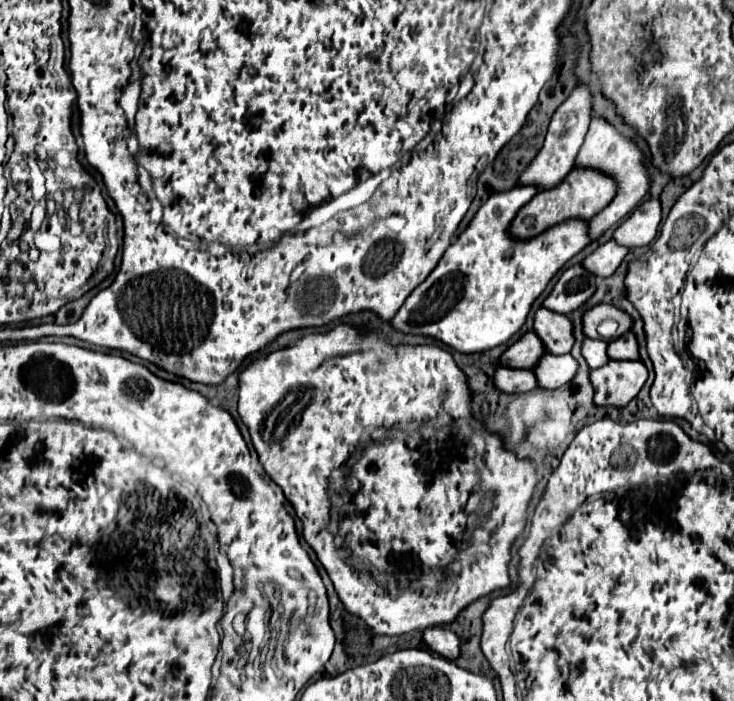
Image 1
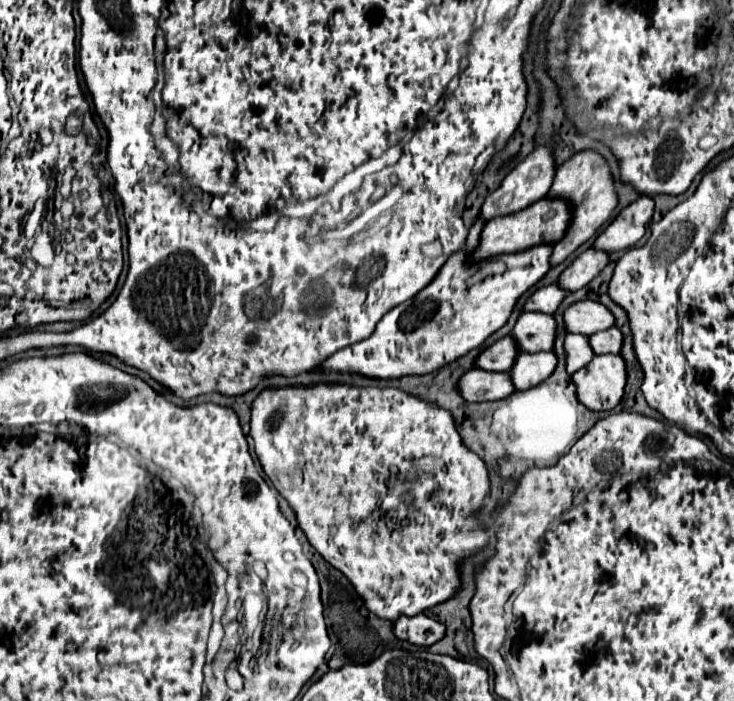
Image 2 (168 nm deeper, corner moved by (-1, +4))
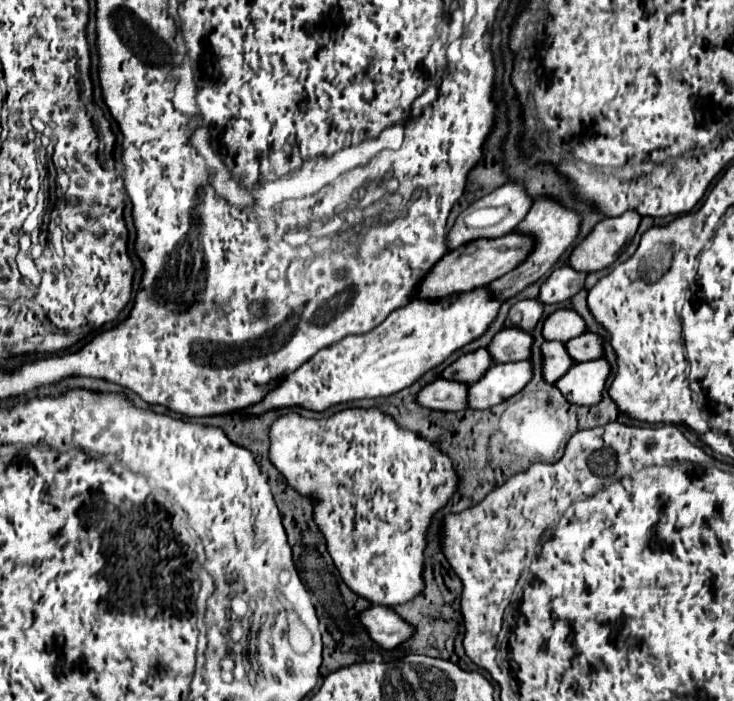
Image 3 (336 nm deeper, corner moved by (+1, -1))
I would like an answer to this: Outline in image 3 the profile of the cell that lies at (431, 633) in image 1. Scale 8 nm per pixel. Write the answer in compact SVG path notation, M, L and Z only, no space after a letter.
M371 606L357 614L357 620L367 630L367 634L383 648L393 650L401 642L409 640L413 634L413 626L403 622L391 608L387 606Z

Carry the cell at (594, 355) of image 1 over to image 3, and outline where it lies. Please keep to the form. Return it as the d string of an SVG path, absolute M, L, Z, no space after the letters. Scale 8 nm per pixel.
M543 342L541 356L543 356L541 374L543 380L549 384L555 384L573 366L571 356L565 352L565 344L561 342Z

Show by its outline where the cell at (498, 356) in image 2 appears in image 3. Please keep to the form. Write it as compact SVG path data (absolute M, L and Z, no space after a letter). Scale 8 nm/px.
M479 348L475 352L461 356L451 366L447 366L439 374L439 378L447 378L447 380L453 380L453 382L465 382L465 384L471 386L477 380L481 380L481 376L487 372L489 366L491 366L489 352L485 348Z

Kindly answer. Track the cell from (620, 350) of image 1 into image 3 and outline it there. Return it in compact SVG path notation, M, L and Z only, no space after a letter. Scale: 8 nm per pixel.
M585 332L565 344L569 356L573 356L573 362L587 362L597 360L603 356L603 342L601 336Z

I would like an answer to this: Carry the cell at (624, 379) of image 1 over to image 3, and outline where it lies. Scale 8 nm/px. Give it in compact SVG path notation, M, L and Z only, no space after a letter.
M605 358L573 364L561 380L557 380L557 388L571 404L593 406L601 400L601 392L605 388L605 380L609 376L609 364Z

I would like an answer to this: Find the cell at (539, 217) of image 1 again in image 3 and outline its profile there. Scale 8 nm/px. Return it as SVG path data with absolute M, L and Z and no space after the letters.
M507 234L495 240L475 240L469 242L449 254L445 254L435 266L425 280L421 280L421 288L417 288L417 298L419 300L443 300L445 296L451 294L461 294L461 292L471 292L473 288L481 288L497 280L499 276L507 274L509 270L517 268L531 252L533 242L527 236L521 234Z

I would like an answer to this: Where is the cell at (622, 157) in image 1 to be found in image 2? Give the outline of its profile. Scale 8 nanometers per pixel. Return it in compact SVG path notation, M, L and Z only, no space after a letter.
M583 149L575 155L571 155L571 159L565 161L557 169L549 197L569 199L571 207L573 207L573 219L571 219L571 227L567 229L567 235L555 243L555 251L551 255L553 265L559 265L561 261L565 261L577 247L581 247L587 239L591 239L597 233L597 229L611 217L613 209L619 203L611 167L607 163L607 159L603 159L603 155L599 155L593 149Z

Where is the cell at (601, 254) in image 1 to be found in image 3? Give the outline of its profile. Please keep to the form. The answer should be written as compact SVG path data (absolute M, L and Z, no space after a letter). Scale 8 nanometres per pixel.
M567 266L557 268L541 284L541 288L539 288L539 300L543 304L563 302L563 300L575 296L583 288L585 278L587 278L587 274L575 272L573 268L567 268Z

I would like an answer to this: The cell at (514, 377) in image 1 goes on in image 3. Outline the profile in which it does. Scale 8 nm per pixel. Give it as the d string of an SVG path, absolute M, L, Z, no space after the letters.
M437 378L417 392L417 404L437 412L457 412L467 408L467 384Z

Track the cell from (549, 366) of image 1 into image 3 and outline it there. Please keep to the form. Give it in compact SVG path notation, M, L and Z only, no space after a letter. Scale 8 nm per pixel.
M529 360L523 362L507 362L507 364L493 364L485 376L469 386L467 390L467 406L469 410L485 410L491 406L501 404L509 396L517 394L529 380L533 368Z

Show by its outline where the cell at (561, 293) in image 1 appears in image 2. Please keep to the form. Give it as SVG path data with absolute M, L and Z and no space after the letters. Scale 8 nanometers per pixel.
M551 283L547 287L537 289L531 299L525 303L525 311L541 311L541 313L549 313L553 315L557 311L557 307L563 303L567 291L563 291L563 287L559 287L559 283Z

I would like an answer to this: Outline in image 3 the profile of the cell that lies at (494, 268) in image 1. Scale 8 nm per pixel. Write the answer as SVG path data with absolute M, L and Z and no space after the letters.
M477 288L467 294L443 298L439 302L413 300L385 318L385 324L361 336L345 336L337 344L317 352L297 372L289 374L261 404L237 410L243 416L261 416L279 408L305 408L325 412L335 404L361 398L379 398L411 386L421 374L439 366L455 350L479 338L497 316L501 302L491 298L489 288Z

